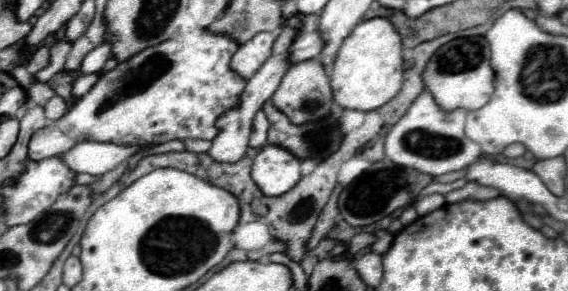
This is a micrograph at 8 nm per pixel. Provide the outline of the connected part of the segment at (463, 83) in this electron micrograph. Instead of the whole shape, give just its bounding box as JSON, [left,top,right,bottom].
[423,36,493,112]

